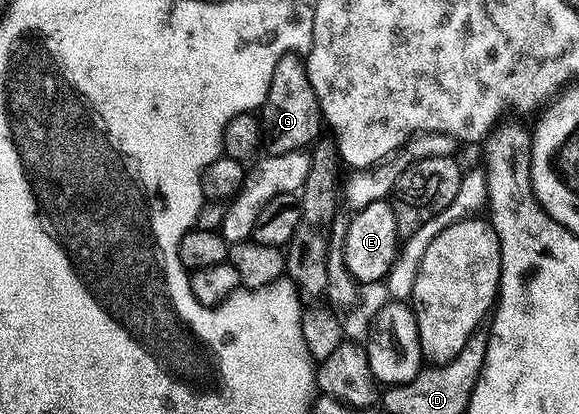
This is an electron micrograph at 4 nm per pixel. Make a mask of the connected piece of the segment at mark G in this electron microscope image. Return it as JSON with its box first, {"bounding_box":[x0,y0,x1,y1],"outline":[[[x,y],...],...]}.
{"bounding_box":[260,53,323,155],"outline":[[[292,53],[285,55],[276,65],[268,93],[260,104],[260,143],[265,154],[283,155],[309,148],[323,127],[322,110],[306,76],[303,60]]]}

